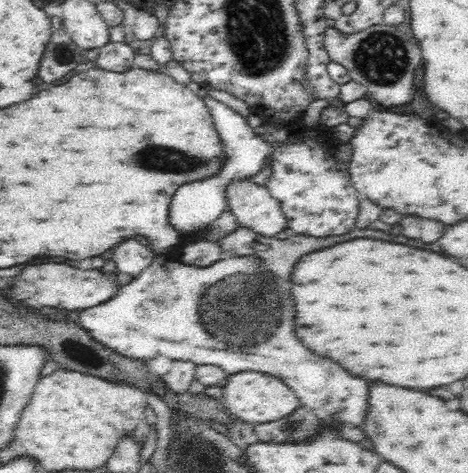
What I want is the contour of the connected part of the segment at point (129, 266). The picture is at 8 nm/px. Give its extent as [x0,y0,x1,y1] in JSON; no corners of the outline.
[114,239,155,277]

